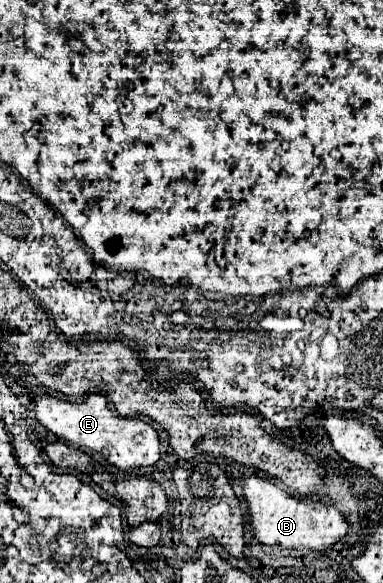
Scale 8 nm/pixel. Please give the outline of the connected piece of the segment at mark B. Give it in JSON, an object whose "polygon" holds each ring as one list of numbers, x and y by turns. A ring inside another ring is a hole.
{"polygon":[[257,475,249,477,243,485,245,501,251,515,251,533,257,543,269,547,297,549,297,551,329,551,347,533,345,517,323,501,301,501,283,493,269,479]]}

